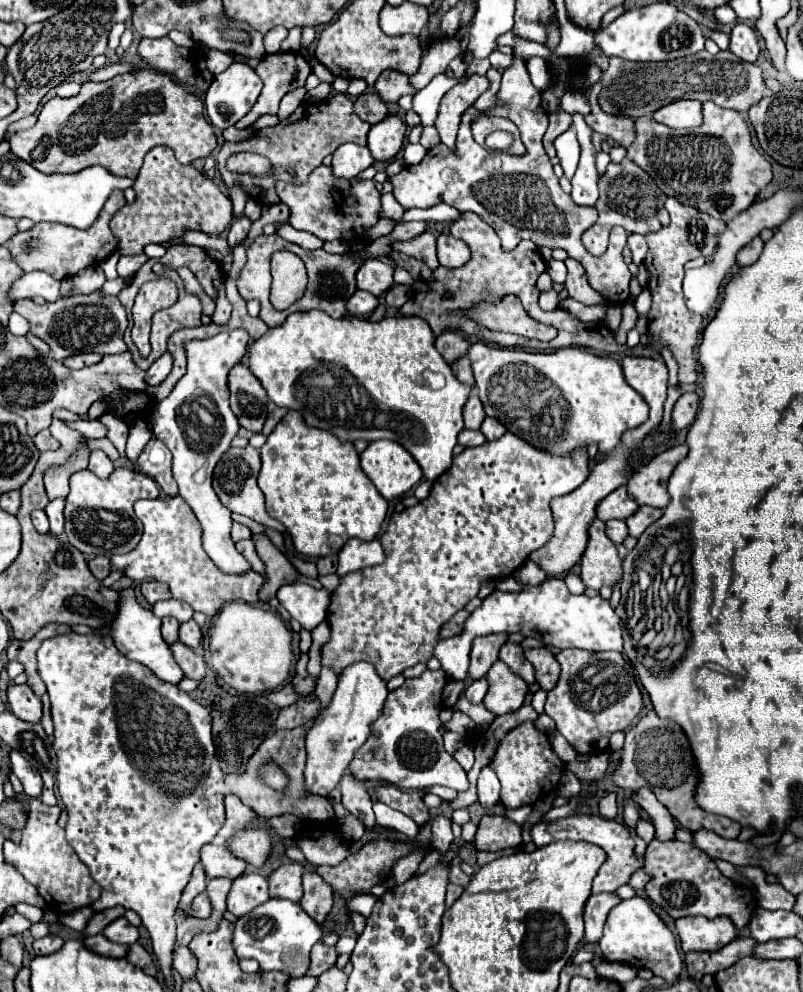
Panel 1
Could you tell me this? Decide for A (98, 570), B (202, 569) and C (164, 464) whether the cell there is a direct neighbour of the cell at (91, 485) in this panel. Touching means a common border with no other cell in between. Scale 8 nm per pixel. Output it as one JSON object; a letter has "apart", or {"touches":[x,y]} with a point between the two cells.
{"A":{"touches":[99,555]},"B":{"touches":[140,521]},"C":{"touches":[150,477]}}

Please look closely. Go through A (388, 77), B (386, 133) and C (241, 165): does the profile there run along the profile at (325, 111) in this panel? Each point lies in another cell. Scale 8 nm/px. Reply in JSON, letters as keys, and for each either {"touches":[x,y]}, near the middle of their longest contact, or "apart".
{"A":"apart","B":{"touches":[367,135]},"C":{"touches":[247,173]}}

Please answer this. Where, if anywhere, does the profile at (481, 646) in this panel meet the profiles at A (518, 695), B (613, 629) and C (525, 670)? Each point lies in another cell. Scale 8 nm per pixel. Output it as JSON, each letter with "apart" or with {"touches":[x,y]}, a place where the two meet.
{"A":{"touches":[489,668]},"B":{"touches":[472,644]},"C":{"touches":[499,649]}}

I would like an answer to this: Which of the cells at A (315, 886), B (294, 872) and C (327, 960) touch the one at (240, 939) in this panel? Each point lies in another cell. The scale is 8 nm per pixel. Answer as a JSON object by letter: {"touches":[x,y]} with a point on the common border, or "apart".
{"A":{"touches":[308,914]},"B":{"touches":[284,899]},"C":{"touches":[311,949]}}

